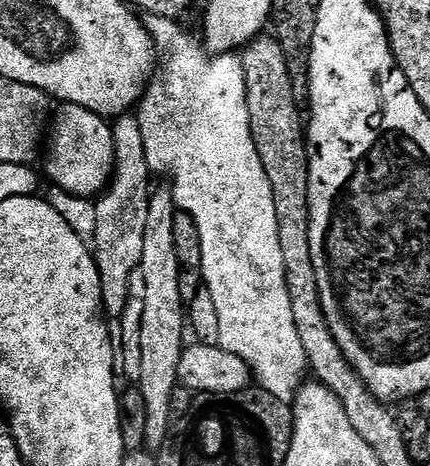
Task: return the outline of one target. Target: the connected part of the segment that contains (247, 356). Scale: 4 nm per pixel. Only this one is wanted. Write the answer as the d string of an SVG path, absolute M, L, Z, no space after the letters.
M145 16L144 26L151 33L154 41L160 42L169 51L169 61L164 61L163 68L169 73L165 76L165 84L169 87L169 117L161 120L152 129L145 133L145 157L149 163L150 173L170 172L173 175L171 191L173 200L180 211L192 216L199 226L199 238L203 242L203 286L211 294L215 301L215 310L219 314L219 347L235 354L235 358L241 358L247 362L250 373L255 377L260 387L266 388L279 402L287 402L292 405L297 391L301 388L303 377L306 375L307 365L303 342L299 342L299 330L295 330L295 314L291 314L291 298L287 295L287 278L283 274L283 249L279 246L279 218L275 212L275 198L271 190L271 182L267 182L267 170L263 170L263 162L259 162L259 150L255 150L255 142L251 138L251 118L247 114L247 86L245 85L245 71L241 65L240 55L237 54L213 54L206 52L202 41L197 40L187 33L181 32L181 24L176 20L159 18L158 16Z

